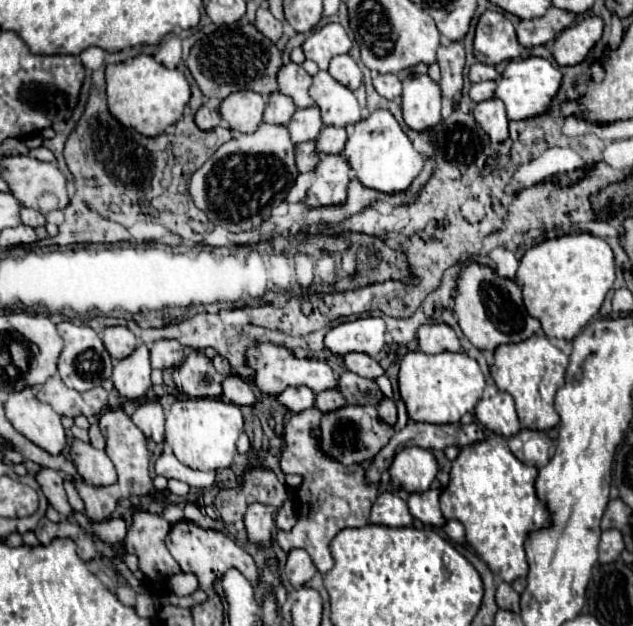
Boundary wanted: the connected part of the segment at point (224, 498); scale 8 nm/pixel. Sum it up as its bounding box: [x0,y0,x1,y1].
[216,489,250,525]

